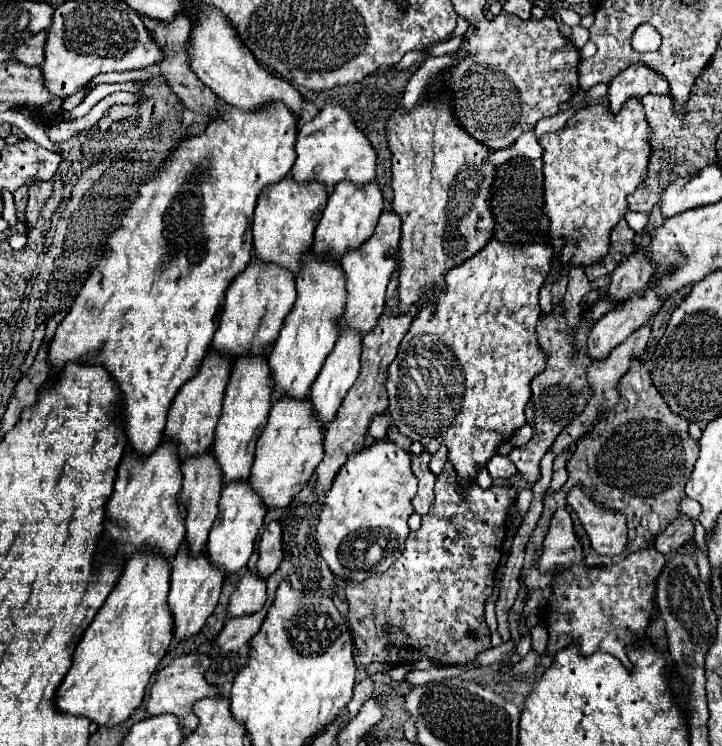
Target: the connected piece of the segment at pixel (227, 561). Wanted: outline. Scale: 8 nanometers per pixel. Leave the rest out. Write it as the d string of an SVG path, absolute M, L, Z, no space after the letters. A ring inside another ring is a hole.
M247 481L227 485L221 491L219 515L211 527L209 541L207 541L207 559L211 561L211 565L219 567L225 575L233 575L239 569L243 569L247 565L249 557L253 555L255 539L257 539L259 527L263 525L265 513L267 513L267 507L263 505L261 497L257 497L257 493L251 491Z

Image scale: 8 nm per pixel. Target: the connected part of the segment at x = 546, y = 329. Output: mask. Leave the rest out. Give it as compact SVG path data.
M563 301L553 307L551 313L539 319L537 333L539 333L539 345L547 353L547 369L533 377L531 381L531 403L533 403L533 437L529 443L515 447L509 453L509 459L515 463L517 471L529 481L537 483L541 479L539 463L543 455L549 451L549 447L555 443L559 433L587 407L589 399L593 397L591 385L587 385L587 369L593 363L591 357L587 357L587 333L591 331L593 321L587 317L579 317L577 329L567 327Z

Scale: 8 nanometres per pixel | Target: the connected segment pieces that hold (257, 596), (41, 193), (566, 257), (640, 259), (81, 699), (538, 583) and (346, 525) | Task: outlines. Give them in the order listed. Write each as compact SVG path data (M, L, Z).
M249 571L243 575L243 579L237 585L237 591L231 595L227 611L231 617L243 617L261 611L265 605L265 595L267 581L259 577L255 571Z
M53 179L51 181L43 181L36 185L32 185L28 191L27 209L25 209L25 225L27 231L31 231L41 215L41 209L45 205L45 201L51 197L53 191Z
M629 65L609 83L609 107L603 103L583 107L563 129L539 139L545 149L543 185L547 195L545 213L551 219L549 233L551 237L565 237L569 243L569 251L561 255L563 263L591 265L599 261L607 253L611 229L629 211L627 195L645 181L647 161L651 157L651 129L647 129L643 105L637 97L647 93L669 93L667 79L647 69L647 65Z
M637 247L637 251L633 251L615 267L611 279L609 295L619 303L625 301L629 293L641 293L651 281L651 257L643 257Z
M147 549L125 563L121 579L75 649L73 665L55 693L57 711L87 717L97 727L117 727L143 703L149 679L173 639L173 617L167 607L169 575L169 563Z
M633 361L631 369L619 381L621 401L615 409L607 411L595 429L577 443L575 453L567 461L569 479L567 483L545 497L541 519L525 547L525 563L521 581L525 593L547 589L551 575L537 571L537 559L543 549L543 539L551 521L551 515L559 507L567 507L567 493L575 483L581 483L591 499L605 509L621 511L627 517L629 543L625 555L653 545L655 537L679 517L679 503L685 497L685 483L691 477L699 455L699 443L689 437L687 421L671 413L655 385L651 383L649 371L641 361Z
M387 437L351 455L325 493L317 525L319 553L329 569L345 581L361 581L369 575L387 571L395 559L399 559L399 553L403 553L409 535L407 519L413 513L411 499L415 493L417 477L411 471L411 455L387 441Z

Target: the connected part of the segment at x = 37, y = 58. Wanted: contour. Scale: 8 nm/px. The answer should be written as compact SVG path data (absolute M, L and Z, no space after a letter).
M47 31L37 33L35 37L31 37L31 41L25 41L21 47L15 49L15 59L25 65L41 65L45 53L45 41L47 41Z

